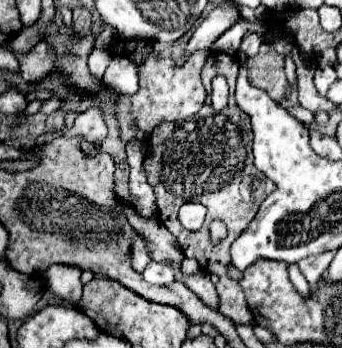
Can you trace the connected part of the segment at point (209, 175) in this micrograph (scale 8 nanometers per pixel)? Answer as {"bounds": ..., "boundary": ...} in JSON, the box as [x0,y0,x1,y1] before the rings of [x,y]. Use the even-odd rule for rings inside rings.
{"bounds":[145,51,275,325],"boundary":[[[211,51],[209,53],[209,59],[203,67],[203,75],[227,75],[227,81],[229,81],[229,105],[227,109],[215,113],[215,109],[209,105],[209,101],[205,101],[205,105],[189,119],[185,121],[163,121],[159,123],[147,137],[147,145],[151,147],[151,153],[145,157],[145,173],[147,173],[147,183],[153,187],[155,191],[155,197],[157,197],[157,215],[159,215],[159,221],[175,235],[175,239],[179,241],[185,257],[195,257],[199,261],[199,265],[207,271],[207,273],[217,273],[219,275],[219,283],[217,283],[217,293],[219,293],[219,311],[233,319],[235,323],[243,323],[243,325],[251,325],[253,321],[253,315],[245,303],[245,295],[241,291],[241,285],[237,281],[231,281],[227,277],[227,267],[231,263],[231,257],[229,257],[229,247],[231,243],[237,239],[237,235],[241,235],[241,231],[251,223],[251,219],[255,217],[259,205],[265,201],[265,197],[269,193],[275,191],[275,183],[269,181],[265,175],[261,175],[255,167],[253,167],[253,159],[249,159],[249,153],[251,153],[251,143],[253,143],[253,129],[251,129],[251,121],[249,121],[249,115],[243,113],[239,109],[239,105],[235,103],[235,81],[237,81],[237,67],[233,65],[233,61],[239,61],[237,55],[229,55],[229,53],[221,53],[221,51]],[[187,201],[197,201],[197,203],[203,203],[207,207],[207,217],[205,217],[205,223],[199,231],[187,231],[181,223],[179,223],[179,207]],[[211,221],[223,221],[227,225],[227,237],[221,241],[221,243],[211,243],[211,237],[209,237],[209,225]]]}

